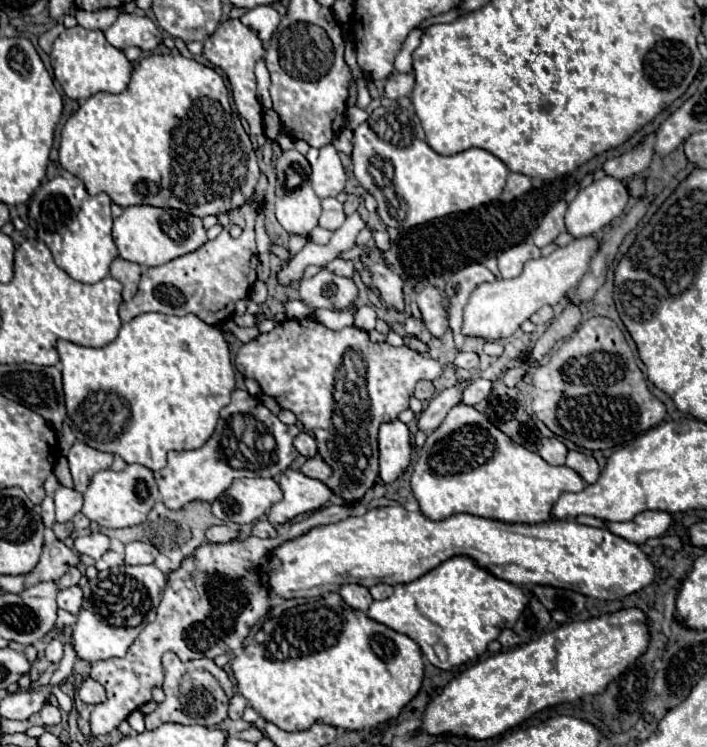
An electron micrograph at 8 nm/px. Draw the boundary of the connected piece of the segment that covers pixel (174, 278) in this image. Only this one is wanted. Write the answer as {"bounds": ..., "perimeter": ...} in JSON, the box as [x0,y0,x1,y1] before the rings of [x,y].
{"bounds":[119,176,267,326],"perimeter":[[[261,176],[255,200],[247,202],[241,208],[241,212],[245,214],[247,226],[237,240],[229,236],[229,228],[223,228],[223,232],[213,242],[205,242],[195,252],[179,256],[157,268],[145,268],[141,274],[139,290],[133,296],[133,300],[123,302],[119,306],[121,320],[129,322],[131,318],[145,312],[161,312],[161,314],[173,314],[173,316],[185,316],[193,312],[203,322],[213,324],[213,326],[227,322],[235,312],[235,302],[247,296],[257,280],[255,276],[257,250],[255,250],[253,220],[257,218],[257,208],[261,206],[265,190],[267,190],[267,178]]]}

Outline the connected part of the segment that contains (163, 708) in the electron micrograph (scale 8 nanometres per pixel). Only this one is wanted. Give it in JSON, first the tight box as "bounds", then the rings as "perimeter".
{"bounds":[145,652,233,730],"perimeter":[[[165,652],[163,656],[165,682],[163,692],[165,700],[157,704],[151,714],[145,714],[145,728],[155,730],[165,722],[177,724],[201,724],[201,726],[217,726],[227,718],[227,706],[233,696],[233,686],[223,668],[219,668],[213,660],[201,658],[191,662],[181,662],[173,652]]]}

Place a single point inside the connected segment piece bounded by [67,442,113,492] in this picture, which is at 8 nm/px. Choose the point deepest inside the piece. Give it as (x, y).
(84, 461)

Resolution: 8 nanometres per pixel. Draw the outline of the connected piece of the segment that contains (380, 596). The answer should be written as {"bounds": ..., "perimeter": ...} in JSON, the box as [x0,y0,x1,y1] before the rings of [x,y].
{"bounds":[369,584,393,600],"perimeter":[[[377,584],[377,586],[371,586],[369,592],[371,592],[373,600],[385,600],[385,598],[389,598],[393,594],[393,586],[389,586],[389,584]]]}

